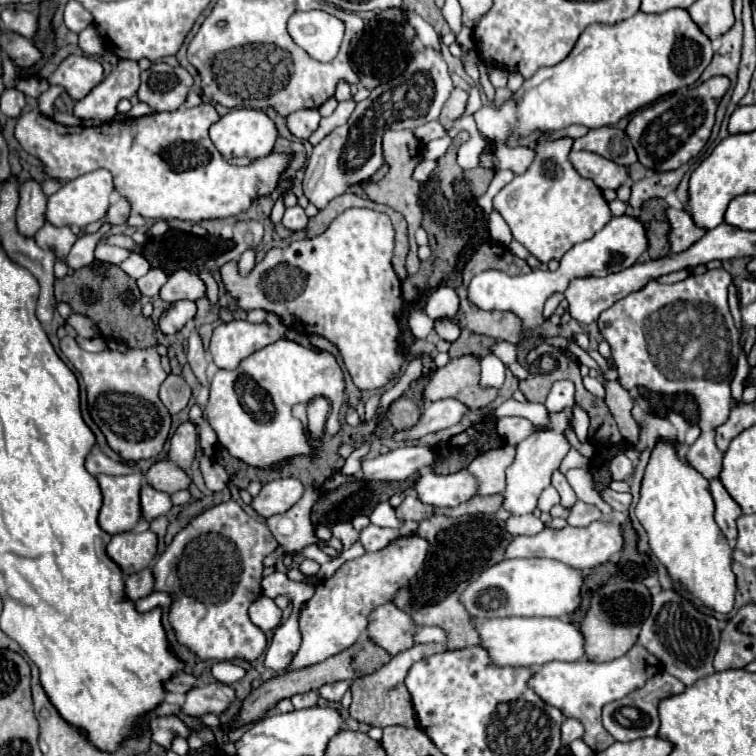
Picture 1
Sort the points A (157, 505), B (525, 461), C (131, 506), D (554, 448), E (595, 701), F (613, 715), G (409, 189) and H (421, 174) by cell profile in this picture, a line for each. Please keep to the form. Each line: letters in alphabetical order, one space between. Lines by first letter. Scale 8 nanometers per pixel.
A
B D
C
E
F
G
H

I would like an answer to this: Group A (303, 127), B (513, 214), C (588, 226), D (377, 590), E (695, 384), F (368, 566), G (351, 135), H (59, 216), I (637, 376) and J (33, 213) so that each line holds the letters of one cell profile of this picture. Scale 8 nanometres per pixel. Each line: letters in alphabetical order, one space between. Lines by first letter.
A
B C
D F
E I
G
H
J

